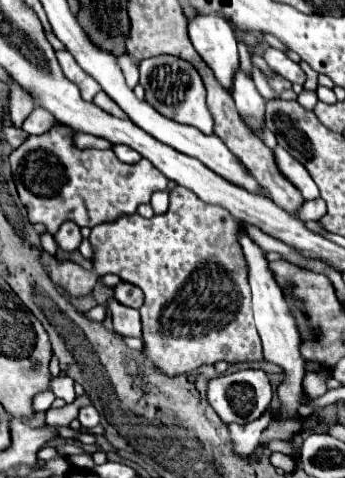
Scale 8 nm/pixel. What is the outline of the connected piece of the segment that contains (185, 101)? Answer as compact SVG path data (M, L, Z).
M157 55L157 57L141 61L139 69L141 69L139 83L145 89L147 103L151 103L167 119L197 127L205 135L213 133L213 117L205 103L205 87L203 87L203 81L197 73L197 69L191 63L187 63L179 57L171 57L171 55Z

